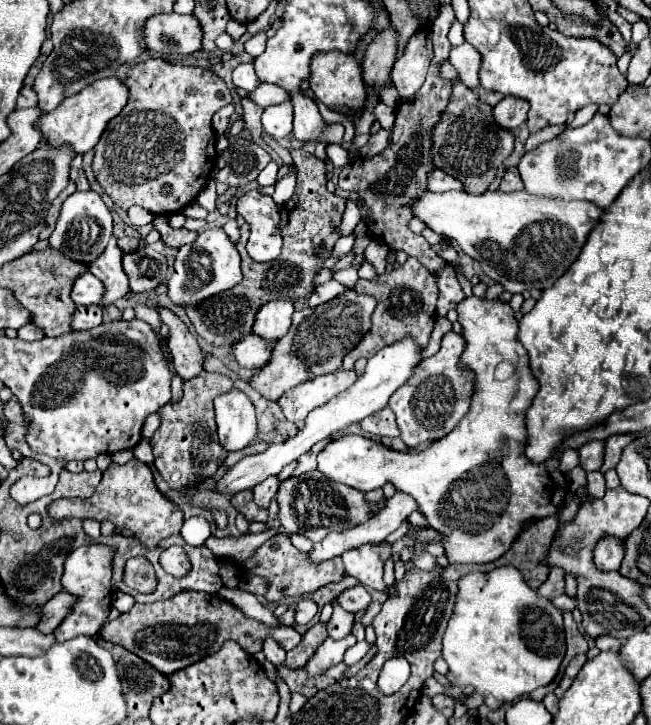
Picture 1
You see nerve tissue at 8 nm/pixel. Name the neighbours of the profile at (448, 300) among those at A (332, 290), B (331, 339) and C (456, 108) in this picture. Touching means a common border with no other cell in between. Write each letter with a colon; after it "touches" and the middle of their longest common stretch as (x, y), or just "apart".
A: apart
B: apart
C: touches (435, 126)

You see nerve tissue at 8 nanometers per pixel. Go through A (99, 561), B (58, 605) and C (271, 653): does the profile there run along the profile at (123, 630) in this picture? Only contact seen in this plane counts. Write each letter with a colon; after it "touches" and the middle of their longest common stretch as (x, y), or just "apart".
A: touches (102, 627)
B: apart
C: touches (275, 639)

